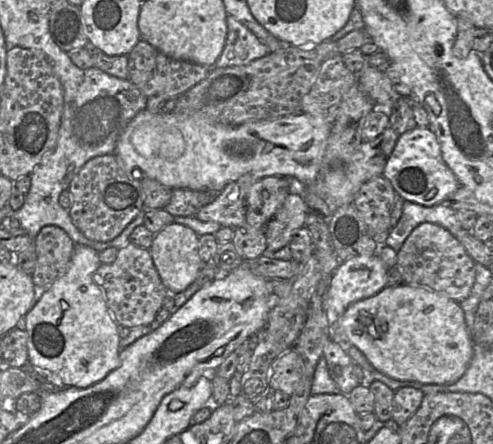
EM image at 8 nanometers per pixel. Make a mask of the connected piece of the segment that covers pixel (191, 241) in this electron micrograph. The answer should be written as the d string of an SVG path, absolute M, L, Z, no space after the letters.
M170 223L154 235L150 253L162 283L171 294L177 294L192 284L204 264L199 256L199 236L179 223Z

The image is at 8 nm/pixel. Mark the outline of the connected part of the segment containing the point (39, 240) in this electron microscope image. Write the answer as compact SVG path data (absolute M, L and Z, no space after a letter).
M46 225L33 238L37 260L31 274L36 288L46 289L68 268L75 243L60 227Z

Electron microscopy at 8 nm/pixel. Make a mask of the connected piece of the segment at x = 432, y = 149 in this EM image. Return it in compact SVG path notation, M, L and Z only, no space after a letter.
M418 126L400 135L386 163L382 176L391 182L396 193L405 201L414 202L426 207L445 202L461 186L453 171L443 160L441 146L436 134L430 128Z

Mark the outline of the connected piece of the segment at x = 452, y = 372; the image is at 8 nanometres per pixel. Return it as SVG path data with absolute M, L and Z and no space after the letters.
M404 284L386 286L376 295L351 304L336 320L351 344L356 346L378 372L398 381L449 385L467 370L473 356L473 340L459 303L446 294Z

